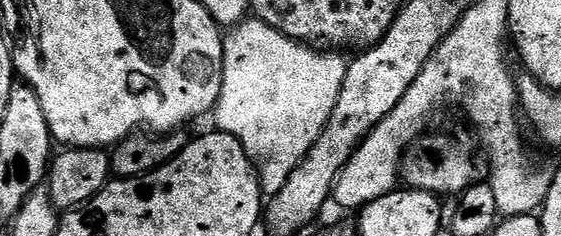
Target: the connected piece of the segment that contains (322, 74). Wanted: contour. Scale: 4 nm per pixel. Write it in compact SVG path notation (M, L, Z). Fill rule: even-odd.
M247 17L225 32L222 41L222 88L212 119L218 122L215 123L217 130L236 137L248 153L262 184L263 196L273 197L284 189L284 181L292 177L308 149L312 149L328 125L328 117L332 117L332 109L336 109L336 97L340 97L340 85L344 85L348 66L347 56L342 55L345 54L334 49L319 49L309 43L300 43L272 29L272 25L257 17Z

